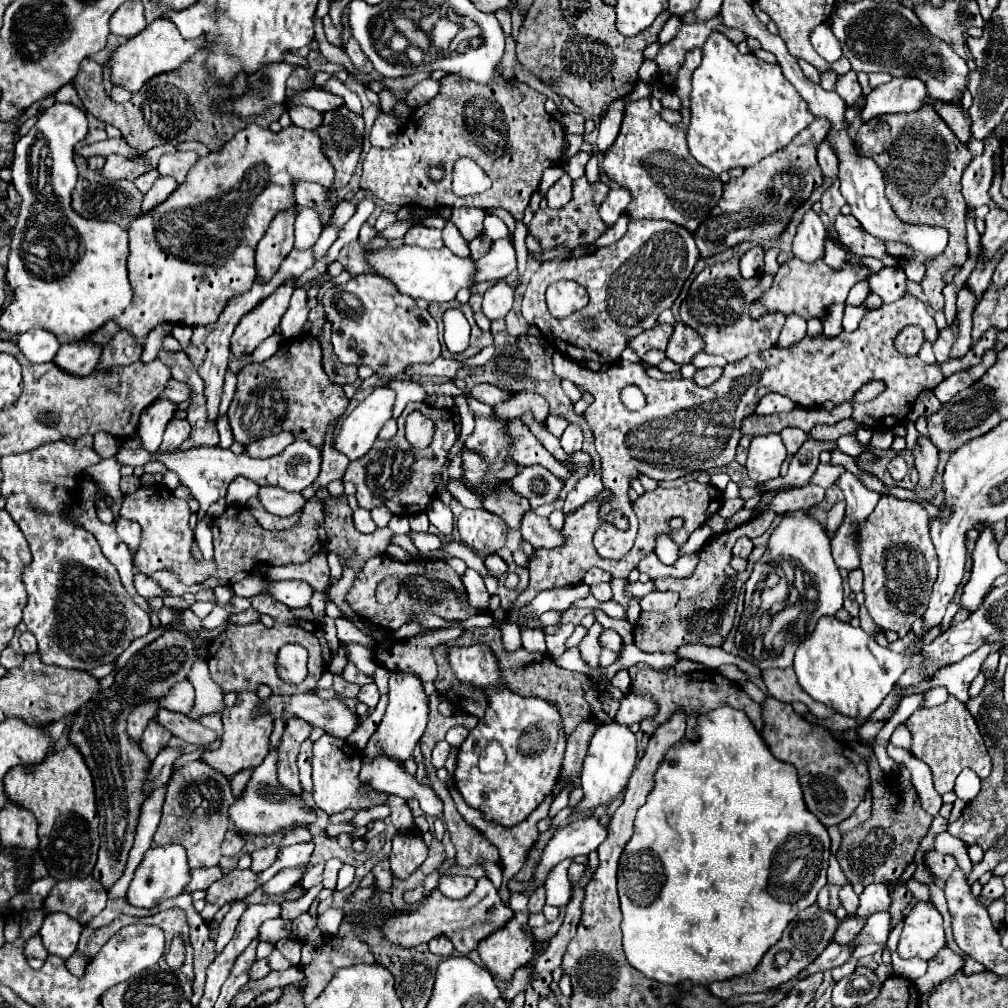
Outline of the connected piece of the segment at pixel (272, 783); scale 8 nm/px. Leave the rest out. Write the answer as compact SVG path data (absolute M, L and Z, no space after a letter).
M274 748L266 760L254 770L246 792L242 798L236 800L236 804L232 804L230 808L230 820L232 824L238 828L238 832L248 834L248 836L260 836L260 834L274 834L280 832L288 826L294 824L310 824L314 822L314 814L310 810L306 810L306 804L302 798L290 796L290 792L286 792L278 780L276 780L276 772L278 772L278 748Z

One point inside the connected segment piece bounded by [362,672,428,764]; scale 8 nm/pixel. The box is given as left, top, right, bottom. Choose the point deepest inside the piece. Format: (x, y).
(406, 717)

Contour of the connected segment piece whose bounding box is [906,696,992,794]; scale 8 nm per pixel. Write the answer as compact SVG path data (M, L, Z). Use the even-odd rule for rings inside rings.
M948 696L948 700L934 708L920 708L906 720L912 732L912 752L916 758L926 762L934 774L934 786L940 794L952 792L958 774L964 768L972 768L980 778L988 778L992 772L992 758L978 730L976 718L958 698Z

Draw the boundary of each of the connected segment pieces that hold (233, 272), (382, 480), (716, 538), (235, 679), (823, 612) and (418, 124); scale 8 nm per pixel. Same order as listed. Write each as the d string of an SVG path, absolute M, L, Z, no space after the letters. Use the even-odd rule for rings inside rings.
M250 124L240 130L228 144L224 144L222 150L210 152L208 156L200 158L198 164L188 172L186 180L172 192L170 200L162 202L158 208L154 208L154 212L138 216L130 224L128 278L134 290L134 298L124 314L116 320L116 324L134 332L138 338L144 338L154 326L162 322L200 326L218 320L222 304L226 304L230 296L236 296L238 292L246 292L246 288L250 288L256 276L254 248L264 236L272 218L296 204L292 194L296 180L310 180L318 182L324 188L330 188L334 182L334 170L326 156L322 156L320 152L318 134L294 124L282 128L278 134L268 128L260 128L258 124ZM184 244L188 244L186 256L178 254L178 248L184 248Z
M410 402L404 412L398 418L398 436L394 440L376 440L374 446L358 460L350 462L344 482L352 482L356 486L356 498L358 504L366 510L372 510L376 506L388 506L392 514L418 514L426 510L426 504L432 500L432 494L436 492L432 484L432 474L440 472L442 464L446 462L446 454L456 442L456 430L450 410L436 410L426 402ZM414 410L420 410L422 414L430 416L436 422L436 432L428 448L414 448L406 440L406 416ZM438 414L438 416L436 416ZM412 452L412 458L410 458Z
M766 508L762 514L758 514L750 522L740 524L734 530L726 530L728 534L714 534L696 552L698 564L696 564L696 570L692 576L688 576L688 578L668 576L668 578L654 580L654 586L658 590L672 590L680 596L680 600L676 604L676 612L662 612L662 614L660 612L642 612L638 626L634 628L634 644L644 652L674 652L678 646L682 646L686 642L720 646L734 624L738 594L744 586L740 572L736 572L730 566L732 546L740 537L746 536L752 540L764 534L774 518L776 518L776 512L772 508Z
M256 594L251 598L251 603L252 607L261 614L268 614L268 616L273 617L275 624L272 628L266 628L260 621L248 624L248 626L228 624L224 628L224 632L220 632L220 636L214 638L212 644L210 644L210 660L208 660L210 678L222 688L224 694L256 691L260 684L270 684L270 688L276 694L302 694L302 692L308 692L308 690L316 688L316 684L318 684L320 676L326 672L326 668L330 664L330 656L332 656L332 652L328 648L328 642L324 638L324 628L320 624L294 618L290 614L288 606L274 600L270 594ZM288 642L302 644L310 654L308 676L302 684L296 684L296 686L286 686L286 682L276 674L276 654ZM226 680L232 682L232 684L226 686Z
M806 510L786 512L782 516L782 522L776 526L776 530L772 532L772 536L768 540L768 550L764 552L764 556L760 558L758 564L754 566L754 572L752 572L750 580L746 582L748 598L752 596L756 584L764 578L764 566L770 562L776 562L778 558L784 558L784 556L790 556L802 570L812 574L812 582L816 584L816 590L818 590L816 622L820 616L834 616L842 608L842 578L840 578L838 568L834 564L832 550L830 550L830 538L826 536L824 526L814 516L810 516Z
M444 76L440 80L440 92L424 106L416 108L410 114L408 126L398 134L398 140L392 148L370 148L364 158L364 172L360 176L360 190L372 192L376 198L386 204L396 206L420 206L426 210L438 210L442 206L474 206L474 208L506 208L514 218L522 218L524 210L534 192L538 192L542 172L560 162L560 150L564 142L564 128L544 110L546 96L536 90L486 90L482 84L462 80L458 76ZM462 156L472 158L492 180L492 188L478 196L456 196L450 188L454 162ZM442 168L444 178L434 182L428 176L428 170Z

